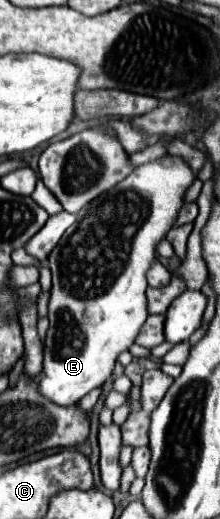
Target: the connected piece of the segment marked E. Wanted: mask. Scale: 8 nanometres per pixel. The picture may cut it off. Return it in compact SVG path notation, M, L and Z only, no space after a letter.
M166 154L164 158L158 158L154 162L142 164L136 168L134 174L130 174L126 180L122 180L120 184L116 184L116 188L112 188L110 192L104 192L102 196L98 196L98 200L92 200L90 204L86 204L86 208L82 208L82 212L78 212L76 222L64 232L64 236L60 238L60 242L56 244L56 248L50 252L48 256L48 266L52 270L52 294L50 294L50 306L48 306L48 318L50 318L50 328L46 332L46 340L44 340L44 362L42 362L42 378L38 382L38 392L48 398L50 402L58 404L58 406L76 406L90 390L100 388L112 374L116 358L120 352L128 350L134 344L134 336L140 332L144 320L146 320L146 270L150 268L150 264L156 260L156 244L166 236L166 232L172 228L174 218L182 206L182 196L186 192L186 188L194 182L194 174L190 172L190 168L186 168L184 160L178 160L178 156L170 156Z

